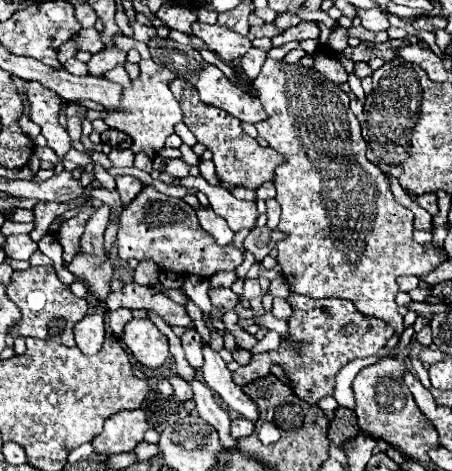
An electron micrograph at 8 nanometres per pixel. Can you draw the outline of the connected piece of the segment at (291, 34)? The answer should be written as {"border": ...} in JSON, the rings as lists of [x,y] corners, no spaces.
{"border":[[[300,22],[298,26],[294,28],[288,28],[284,32],[280,32],[278,36],[272,38],[272,46],[282,46],[286,42],[292,42],[292,40],[306,40],[306,38],[318,38],[320,34],[320,28],[316,22]]]}

